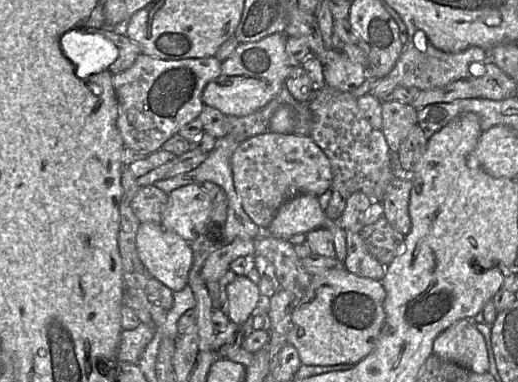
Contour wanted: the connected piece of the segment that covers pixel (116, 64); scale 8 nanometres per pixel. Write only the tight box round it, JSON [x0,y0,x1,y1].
[87,18,142,75]

